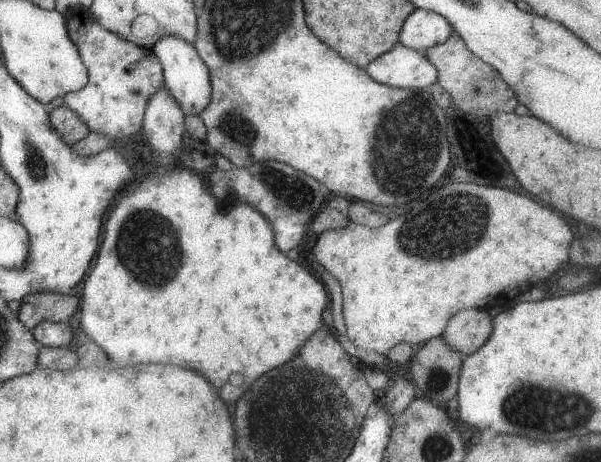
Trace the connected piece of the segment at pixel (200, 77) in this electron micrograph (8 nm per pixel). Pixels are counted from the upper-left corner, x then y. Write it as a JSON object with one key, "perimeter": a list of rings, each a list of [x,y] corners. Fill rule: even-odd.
{"perimeter":[[[162,36],[156,43],[153,43],[150,51],[160,62],[165,91],[178,104],[184,115],[198,116],[208,105],[211,96],[211,85],[207,67],[198,57],[196,50],[180,38]]]}

